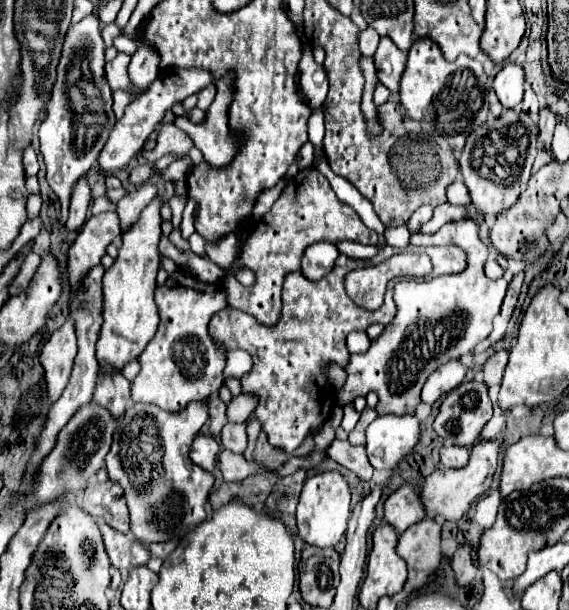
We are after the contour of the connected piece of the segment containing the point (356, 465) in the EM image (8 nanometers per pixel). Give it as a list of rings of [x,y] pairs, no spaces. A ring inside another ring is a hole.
[[[334,439],[332,445],[328,447],[326,455],[336,461],[338,465],[350,469],[352,473],[358,475],[358,479],[362,481],[370,481],[372,479],[372,465],[366,457],[366,449],[364,447],[354,447],[348,441],[338,441]]]

